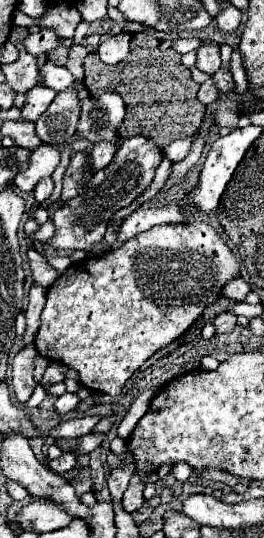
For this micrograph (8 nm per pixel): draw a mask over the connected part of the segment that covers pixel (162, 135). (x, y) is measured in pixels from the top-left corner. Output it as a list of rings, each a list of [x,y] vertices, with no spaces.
[[[145,31],[131,37],[129,55],[117,65],[105,65],[97,51],[85,57],[85,87],[91,97],[103,93],[117,93],[125,101],[125,119],[119,125],[119,137],[149,135],[159,149],[165,149],[171,141],[193,135],[205,115],[205,105],[199,103],[199,83],[191,79],[191,71],[181,63],[181,55],[169,47],[161,49],[161,41]]]

